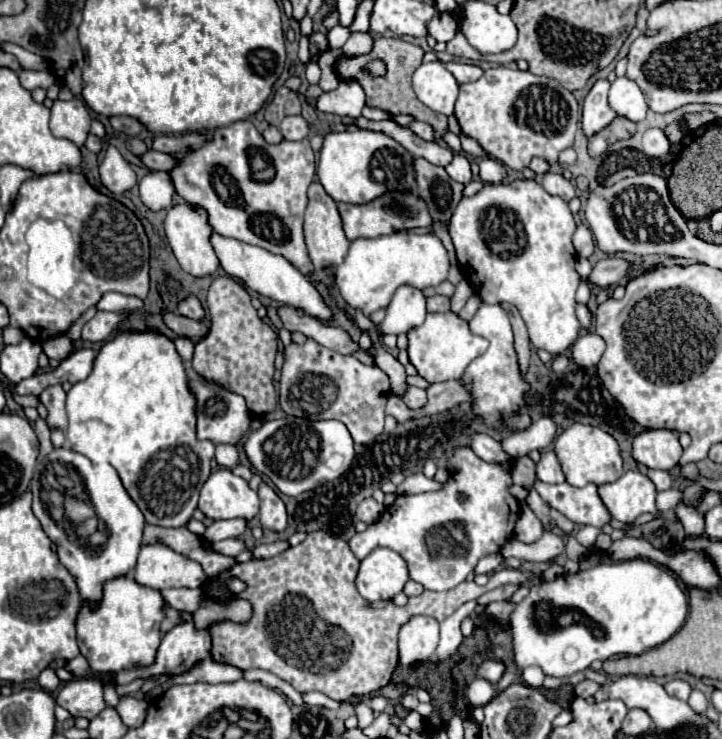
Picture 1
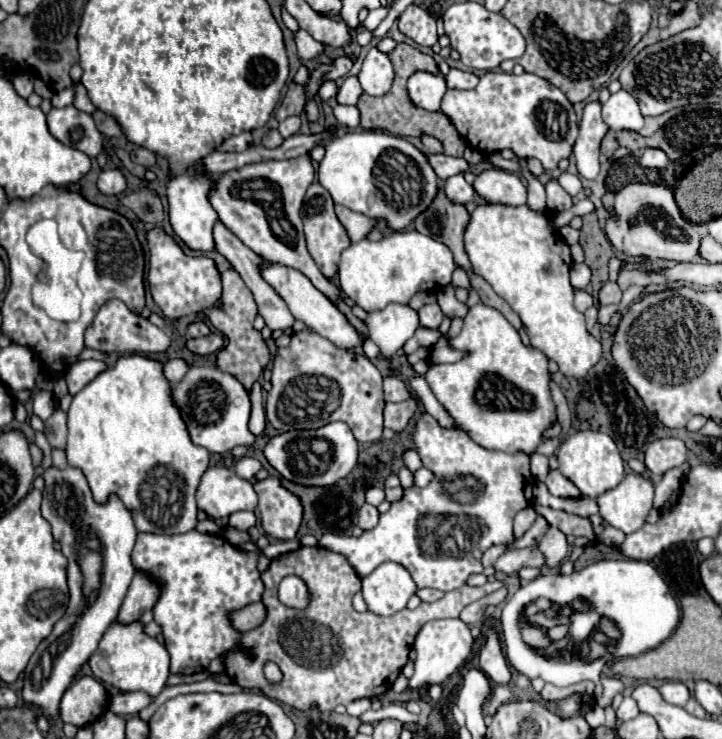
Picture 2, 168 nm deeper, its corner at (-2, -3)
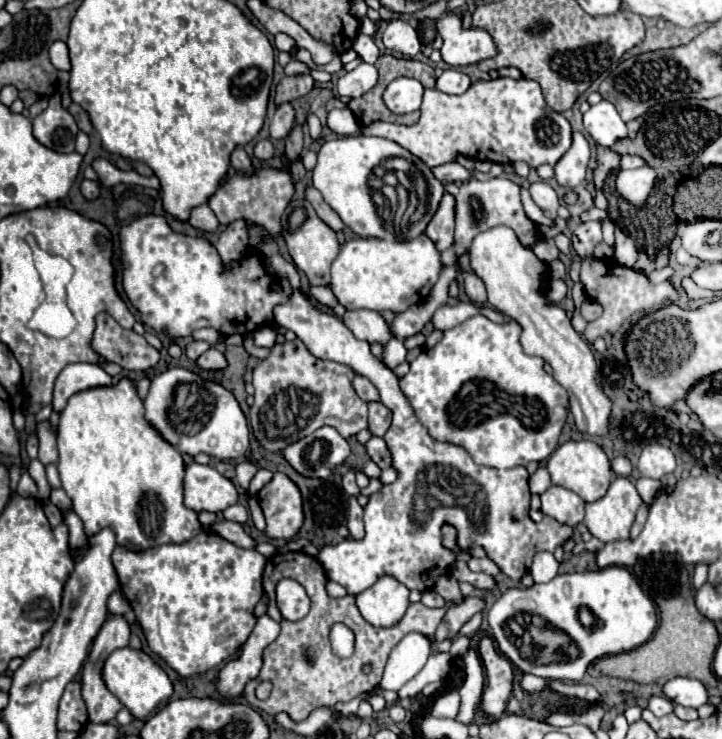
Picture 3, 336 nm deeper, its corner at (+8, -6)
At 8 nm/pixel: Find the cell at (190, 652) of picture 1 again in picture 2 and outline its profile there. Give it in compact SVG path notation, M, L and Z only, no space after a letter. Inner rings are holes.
M188 531L188 535L156 535L156 533L140 533L136 547L132 551L132 563L136 569L146 571L154 579L162 583L162 595L154 605L154 621L160 623L164 645L170 653L170 673L198 673L210 665L212 659L220 657L224 651L236 645L240 633L232 629L228 621L228 613L240 609L248 603L260 601L264 593L264 585L260 581L260 573L256 569L258 553L244 553L230 545L220 535L208 535L198 531Z

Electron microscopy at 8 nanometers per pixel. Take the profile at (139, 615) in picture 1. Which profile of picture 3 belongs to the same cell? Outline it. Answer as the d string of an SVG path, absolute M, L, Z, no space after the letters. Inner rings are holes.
M132 648L114 650L104 662L102 678L108 690L124 704L124 708L130 710L134 720L146 720L160 704L166 704L174 692L168 674L158 666L158 662L152 660L148 654Z

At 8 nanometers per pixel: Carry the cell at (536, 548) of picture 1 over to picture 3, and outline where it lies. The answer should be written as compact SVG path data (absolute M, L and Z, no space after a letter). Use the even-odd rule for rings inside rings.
M470 558L466 564L468 564L468 568L472 572L486 572L490 576L498 576L500 574L498 566L490 558Z

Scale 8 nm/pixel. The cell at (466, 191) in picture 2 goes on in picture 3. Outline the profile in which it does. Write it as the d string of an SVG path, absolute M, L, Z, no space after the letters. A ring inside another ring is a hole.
M448 192L444 194L438 212L434 214L432 222L426 228L426 236L436 244L440 252L444 252L452 244L454 240L454 196L452 194Z

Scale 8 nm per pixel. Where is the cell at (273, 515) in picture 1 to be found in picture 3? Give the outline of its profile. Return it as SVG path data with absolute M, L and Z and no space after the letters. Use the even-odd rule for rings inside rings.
M274 472L270 484L258 494L266 518L266 536L272 540L292 540L304 524L304 506L298 486L282 472Z

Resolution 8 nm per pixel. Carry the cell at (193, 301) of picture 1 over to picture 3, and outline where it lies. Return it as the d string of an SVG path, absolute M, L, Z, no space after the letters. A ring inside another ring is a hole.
M190 342L188 348L186 348L186 356L188 356L192 362L196 362L198 356L202 356L208 348L212 348L208 342Z

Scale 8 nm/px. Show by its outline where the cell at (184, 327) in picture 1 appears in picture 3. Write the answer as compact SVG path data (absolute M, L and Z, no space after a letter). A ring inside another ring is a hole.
M210 348L206 354L202 354L202 356L198 358L196 364L198 364L200 368L204 368L204 370L214 370L214 372L228 368L228 362L226 362L224 354L222 354L218 348Z

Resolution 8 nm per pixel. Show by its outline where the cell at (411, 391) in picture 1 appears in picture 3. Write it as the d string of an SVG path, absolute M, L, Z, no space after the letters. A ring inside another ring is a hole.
M354 376L352 388L356 390L356 394L358 394L364 402L378 400L378 390L376 390L376 388L370 384L370 380L366 380L364 376Z

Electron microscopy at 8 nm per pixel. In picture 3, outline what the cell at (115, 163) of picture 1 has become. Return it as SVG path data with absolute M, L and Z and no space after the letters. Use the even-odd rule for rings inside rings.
M82 180L82 184L80 184L80 192L82 192L82 196L84 196L86 200L94 200L94 198L98 198L98 194L100 194L98 184L92 182L92 180Z

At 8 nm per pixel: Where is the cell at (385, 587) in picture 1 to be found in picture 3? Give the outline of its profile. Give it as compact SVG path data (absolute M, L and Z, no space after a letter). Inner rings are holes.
M382 576L382 580L356 596L356 604L366 622L376 628L392 628L408 610L408 594L410 590L402 582Z

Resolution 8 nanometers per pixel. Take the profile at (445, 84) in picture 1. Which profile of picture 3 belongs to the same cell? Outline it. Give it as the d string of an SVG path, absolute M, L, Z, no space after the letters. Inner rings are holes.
M398 78L386 86L382 100L390 112L408 114L408 112L414 112L420 108L422 94L424 94L424 88L418 80Z

